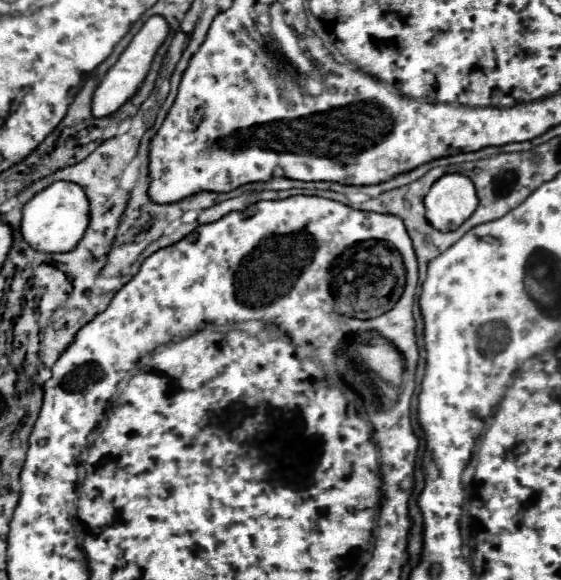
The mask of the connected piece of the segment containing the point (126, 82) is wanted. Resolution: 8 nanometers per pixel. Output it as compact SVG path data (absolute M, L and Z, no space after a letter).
M151 16L141 26L141 30L133 36L129 46L119 56L119 60L107 70L107 74L103 76L99 86L95 88L93 98L91 98L93 116L103 118L103 116L113 114L115 110L119 110L119 106L123 106L127 102L127 98L131 98L131 94L135 94L135 90L141 86L141 82L145 80L145 76L147 76L147 72L151 68L151 62L153 62L153 56L155 56L157 48L163 44L167 34L169 34L169 26L167 26L167 20L163 16Z

